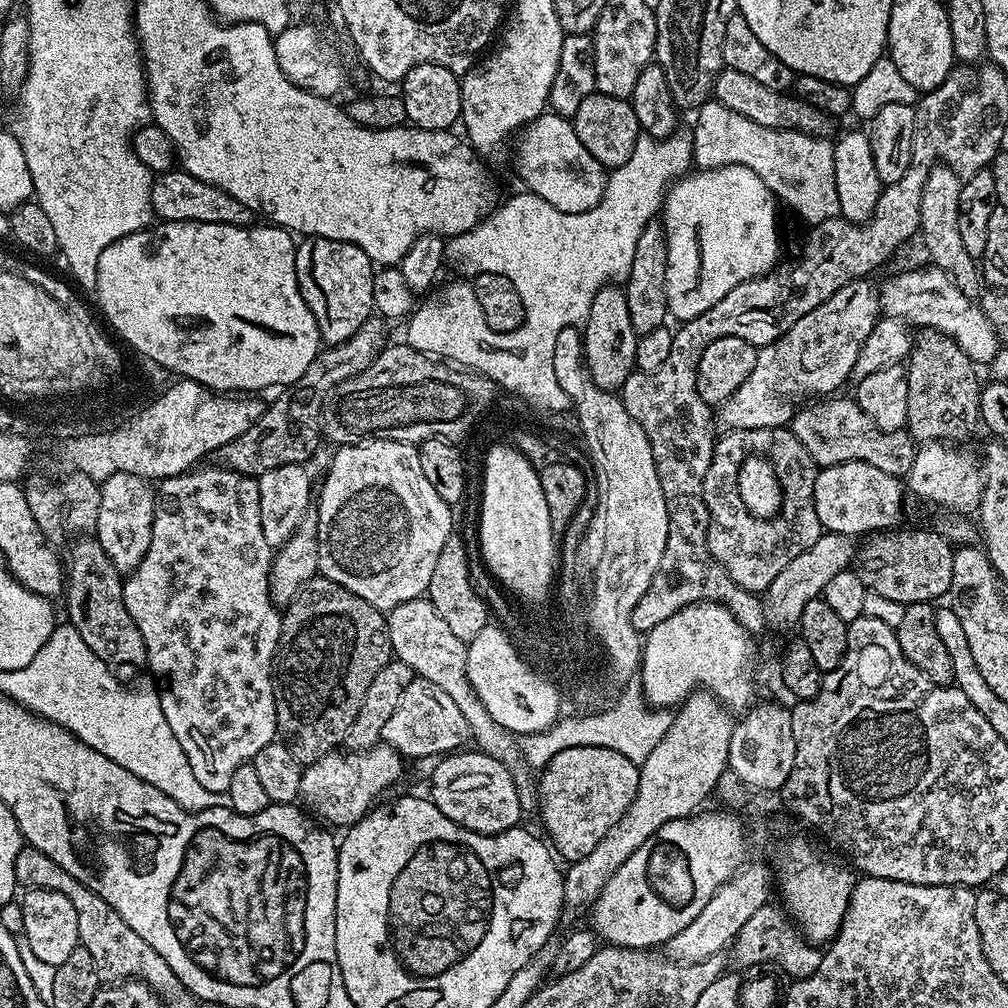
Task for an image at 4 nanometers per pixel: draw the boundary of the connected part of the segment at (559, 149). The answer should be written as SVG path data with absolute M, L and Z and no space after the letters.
M545 110L540 117L519 130L515 142L516 172L527 191L538 198L546 198L554 210L562 210L566 214L582 214L598 206L606 190L608 172L586 150L569 117Z

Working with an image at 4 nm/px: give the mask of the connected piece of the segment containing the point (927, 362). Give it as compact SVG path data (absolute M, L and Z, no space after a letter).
M919 327L913 337L912 352L906 366L907 380L907 422L908 434L913 441L925 444L935 442L956 442L966 437L980 424L982 380L978 378L979 369L952 337L934 328Z

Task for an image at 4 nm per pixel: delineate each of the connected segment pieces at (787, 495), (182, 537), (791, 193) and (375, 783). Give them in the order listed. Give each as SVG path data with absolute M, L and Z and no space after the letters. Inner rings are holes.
M791 427L783 428L763 428L762 430L746 430L745 432L734 432L731 430L723 433L724 437L715 441L712 449L712 461L710 470L706 470L704 479L704 501L708 507L708 549L710 554L748 592L763 594L767 592L770 582L802 554L802 550L810 550L814 542L822 535L822 529L818 522L818 514L814 510L814 482L818 466L810 454L806 454L806 446L798 442L798 438L793 434ZM747 456L763 456L771 461L773 469L776 471L778 484L781 487L781 508L779 513L771 519L760 519L752 516L750 510L746 508L742 498L739 497L736 476L739 473L740 463Z
M197 466L187 472L171 476L165 480L159 481L156 488L156 505L152 514L152 533L150 534L150 550L146 550L146 558L142 558L142 562L138 562L138 566L133 572L127 573L124 580L124 601L126 602L126 610L130 610L130 618L134 618L134 626L138 626L139 633L142 634L142 642L146 644L146 654L148 655L147 671L152 671L155 681L154 687L160 694L162 702L162 714L166 714L166 722L170 722L170 730L174 730L174 738L178 738L178 742L182 746L182 750L186 754L186 758L190 762L190 770L194 770L194 778L198 778L198 782L202 782L202 786L206 786L206 790L217 794L227 793L230 786L230 778L234 774L234 770L238 770L238 766L247 764L256 755L258 750L262 750L262 746L273 743L277 739L276 730L276 703L274 702L274 690L272 689L272 674L274 671L274 661L276 659L276 647L280 641L280 621L282 612L275 602L270 598L270 590L268 589L268 579L270 578L270 570L272 569L272 558L274 549L266 542L266 537L262 534L262 510L260 509L260 495L258 494L258 483L253 477L243 476L237 472L232 472L229 468L219 466L211 466L212 468L204 468L205 466Z
M709 98L695 109L694 116L696 116L696 125L690 128L692 133L692 158L697 169L702 168L721 168L727 164L737 164L738 166L746 166L754 172L771 190L773 196L781 205L784 204L788 208L793 208L802 219L805 220L805 225L811 226L814 224L821 224L830 218L840 215L840 207L838 206L838 186L834 186L834 150L832 149L833 141L822 136L811 136L805 132L798 132L794 128L763 128L754 122L750 122L746 118L742 118L742 114L731 112L726 106L722 106L722 102L718 102L715 98Z
M383 742L377 744L375 748L348 750L344 751L345 753L340 751L330 751L322 758L315 760L313 764L307 765L304 768L302 786L300 787L300 800L303 807L313 817L319 818L325 825L337 824L340 830L344 830L351 825L357 824L370 811L373 805L383 797L380 795L403 774L405 761L402 759L400 753Z

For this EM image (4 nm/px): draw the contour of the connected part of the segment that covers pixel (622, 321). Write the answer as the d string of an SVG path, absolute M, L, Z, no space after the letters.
M608 284L590 302L590 314L582 325L584 331L584 360L588 363L591 383L609 390L623 389L626 378L636 368L638 333L630 322L630 306L626 306L623 287Z

